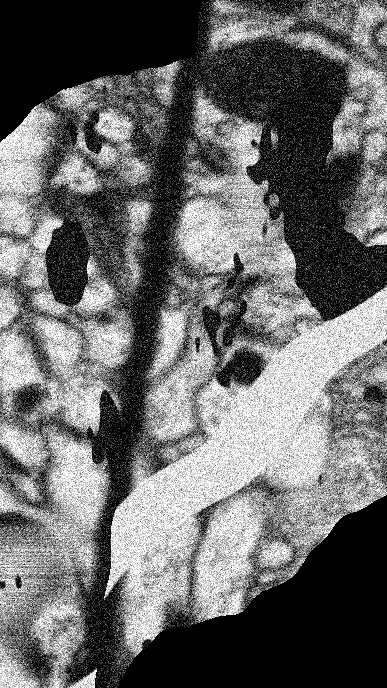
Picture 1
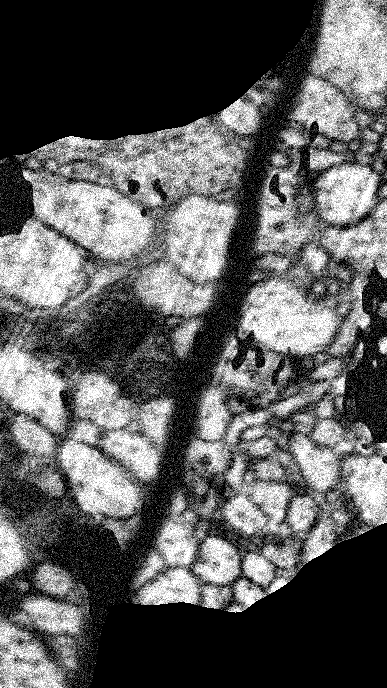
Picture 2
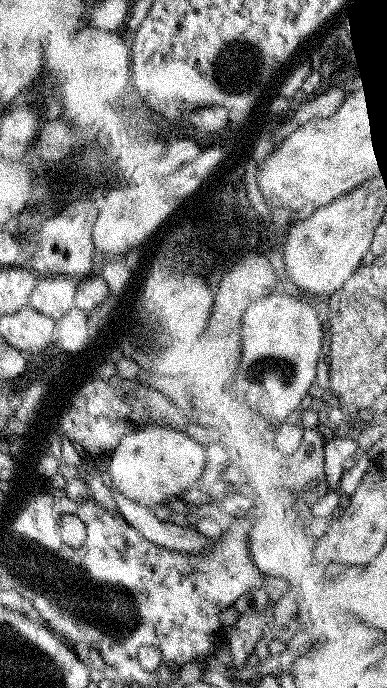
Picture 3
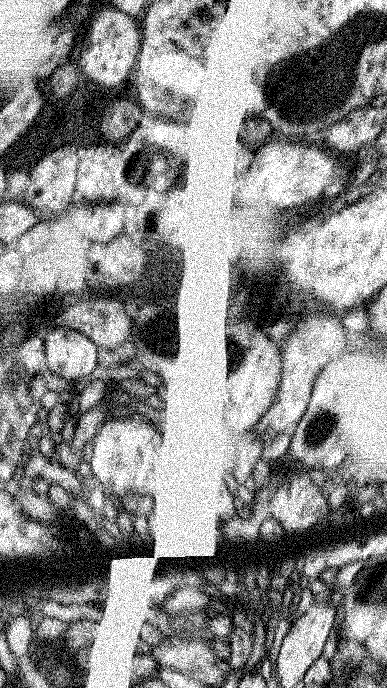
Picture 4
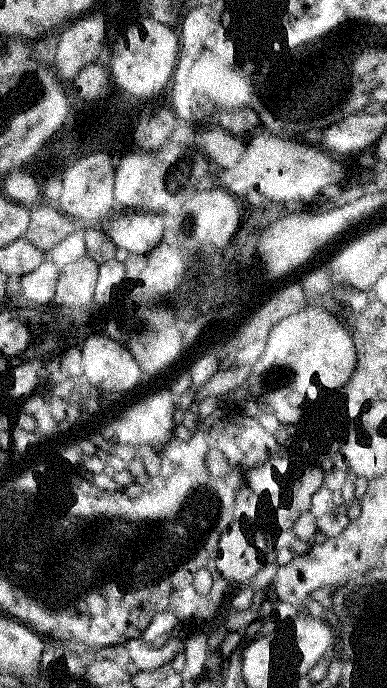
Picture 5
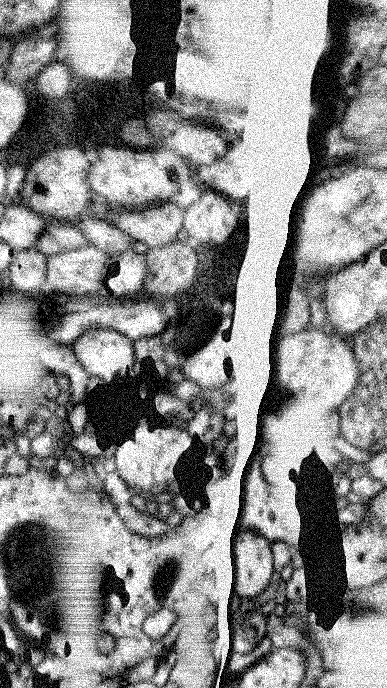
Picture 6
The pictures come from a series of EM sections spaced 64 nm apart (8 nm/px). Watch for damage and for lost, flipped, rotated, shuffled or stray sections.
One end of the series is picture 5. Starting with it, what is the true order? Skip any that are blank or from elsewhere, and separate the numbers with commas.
5, 4, 1, 6, 2, 3

